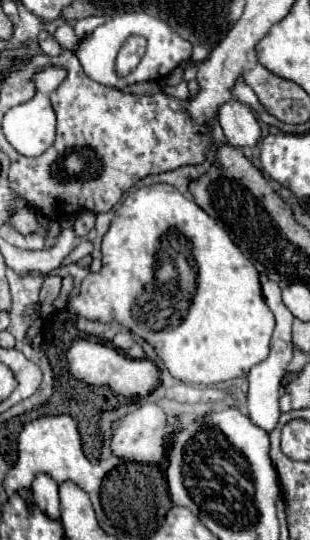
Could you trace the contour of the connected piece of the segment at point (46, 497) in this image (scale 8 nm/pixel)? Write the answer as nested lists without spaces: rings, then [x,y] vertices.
[[[41,472],[41,476],[35,476],[33,480],[33,500],[35,504],[49,514],[51,518],[59,518],[59,492],[57,492],[57,482],[49,480],[49,476],[45,476],[45,472]]]

